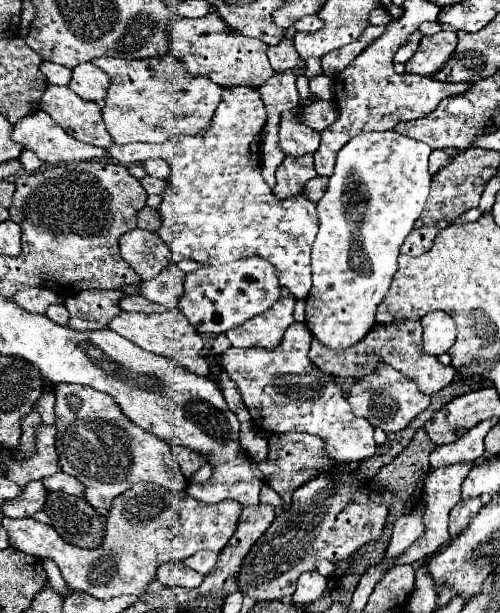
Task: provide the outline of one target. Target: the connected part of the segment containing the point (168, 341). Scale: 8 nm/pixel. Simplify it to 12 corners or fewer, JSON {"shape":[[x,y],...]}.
{"shape":[[178,309],[122,311],[108,329],[190,373],[210,373],[204,339]]}

